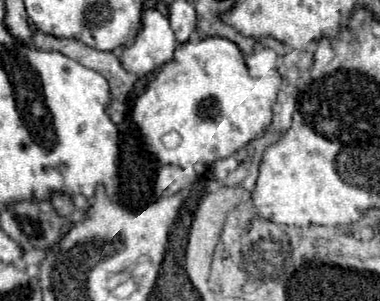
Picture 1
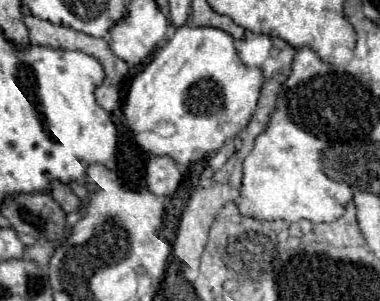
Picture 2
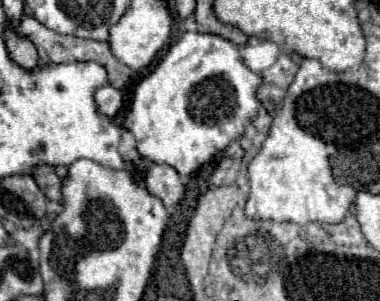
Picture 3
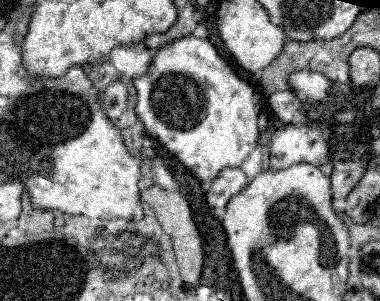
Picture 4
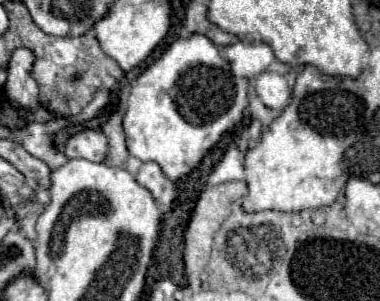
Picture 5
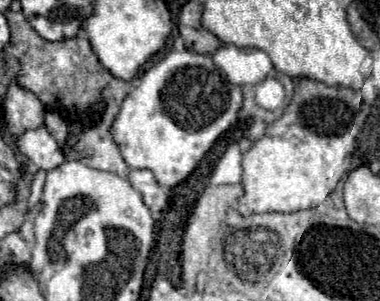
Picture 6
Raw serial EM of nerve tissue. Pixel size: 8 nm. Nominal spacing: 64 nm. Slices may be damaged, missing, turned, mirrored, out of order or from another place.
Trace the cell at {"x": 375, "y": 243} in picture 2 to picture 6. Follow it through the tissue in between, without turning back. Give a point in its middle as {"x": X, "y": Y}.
{"x": 368, "y": 199}

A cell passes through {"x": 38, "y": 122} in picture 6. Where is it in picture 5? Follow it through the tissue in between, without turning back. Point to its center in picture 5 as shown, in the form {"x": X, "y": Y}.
{"x": 22, "y": 90}

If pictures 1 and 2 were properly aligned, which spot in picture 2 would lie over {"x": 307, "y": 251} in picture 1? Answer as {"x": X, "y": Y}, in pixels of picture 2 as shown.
{"x": 295, "y": 250}

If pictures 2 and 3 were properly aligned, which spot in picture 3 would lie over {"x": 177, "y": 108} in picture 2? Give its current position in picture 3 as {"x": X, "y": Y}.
{"x": 185, "y": 114}

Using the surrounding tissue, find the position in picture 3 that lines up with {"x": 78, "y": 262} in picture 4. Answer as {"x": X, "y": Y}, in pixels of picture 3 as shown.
{"x": 294, "y": 266}

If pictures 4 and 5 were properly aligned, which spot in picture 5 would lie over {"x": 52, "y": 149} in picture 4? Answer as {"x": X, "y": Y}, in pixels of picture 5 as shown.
{"x": 334, "y": 145}

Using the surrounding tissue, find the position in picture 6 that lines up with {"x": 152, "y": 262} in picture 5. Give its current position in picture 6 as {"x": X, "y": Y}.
{"x": 149, "y": 268}

